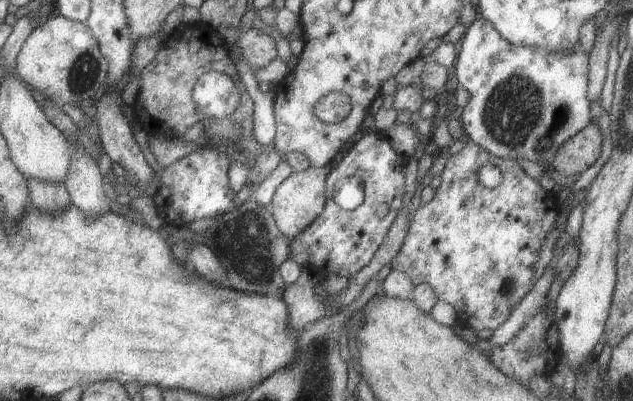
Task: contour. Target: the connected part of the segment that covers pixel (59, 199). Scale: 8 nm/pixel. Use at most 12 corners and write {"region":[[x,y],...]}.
{"region":[[26,177],[30,204],[56,212],[70,204],[63,182]]}

